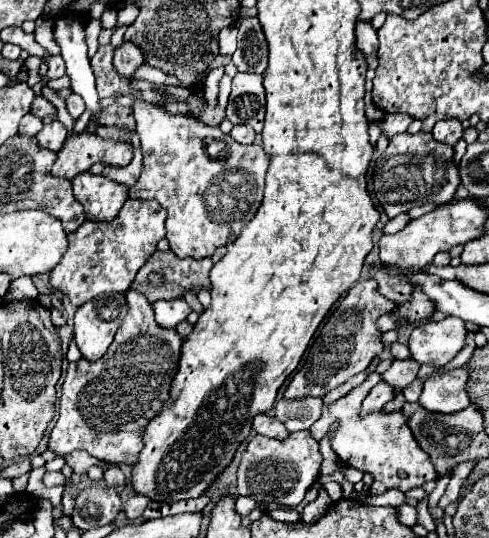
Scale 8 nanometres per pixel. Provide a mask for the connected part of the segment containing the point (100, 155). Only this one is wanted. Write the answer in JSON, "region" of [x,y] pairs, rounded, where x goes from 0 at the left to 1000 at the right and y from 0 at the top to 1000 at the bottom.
{"region":[[[194,247],[145,251],[129,277],[117,284],[117,299],[104,314],[108,329],[149,333],[162,322],[182,318],[194,303],[215,303],[227,310],[256,310],[272,296],[268,262],[207,258]]]}

